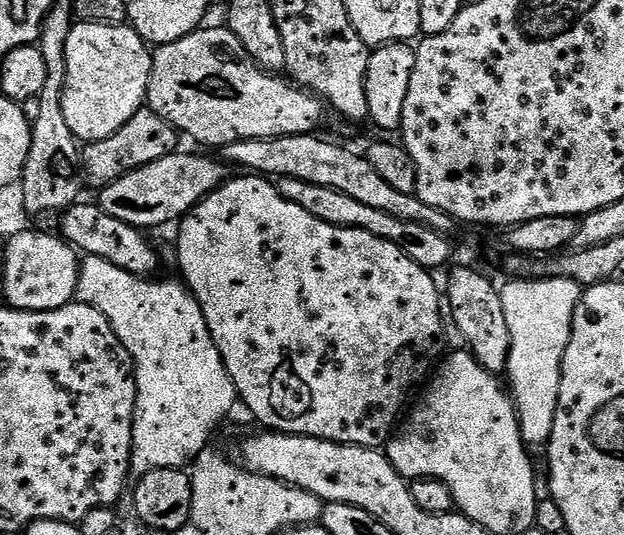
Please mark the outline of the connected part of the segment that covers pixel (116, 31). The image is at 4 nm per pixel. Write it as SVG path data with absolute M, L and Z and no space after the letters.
M78 21L67 36L67 80L63 88L63 116L78 143L107 140L149 97L153 71L150 47L128 24Z

